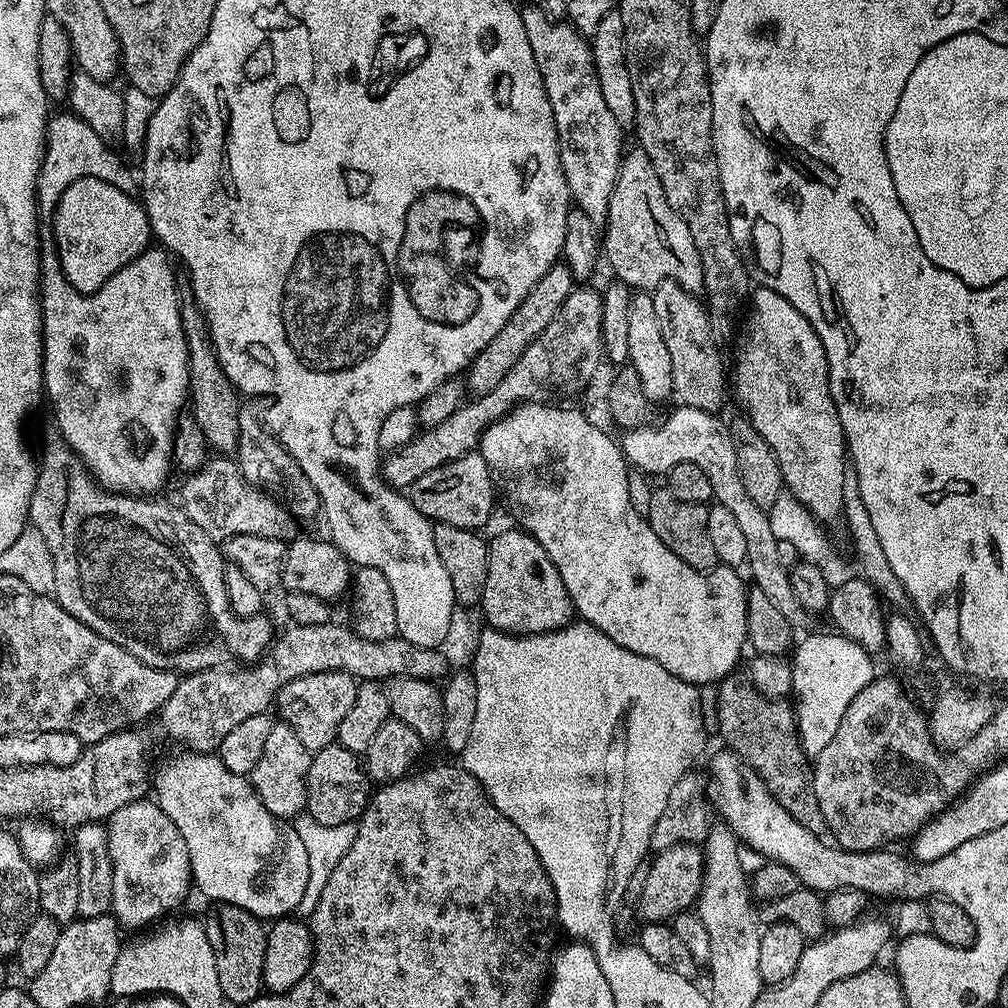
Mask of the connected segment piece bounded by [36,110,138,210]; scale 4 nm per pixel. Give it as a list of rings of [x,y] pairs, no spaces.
[[[65,110],[51,117],[46,129],[44,142],[44,159],[40,162],[40,173],[36,179],[36,206],[44,210],[44,207],[55,206],[62,198],[63,192],[72,182],[77,182],[83,176],[93,176],[104,179],[124,192],[135,193],[138,188],[138,176],[131,172],[120,161],[121,153],[115,152],[115,147],[110,146],[109,141],[102,139],[86,122],[82,122],[71,111]]]

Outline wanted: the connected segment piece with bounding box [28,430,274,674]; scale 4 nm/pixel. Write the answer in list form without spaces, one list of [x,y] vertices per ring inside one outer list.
[[[49,430],[44,436],[44,445],[38,448],[38,467],[36,469],[36,485],[34,494],[30,498],[30,510],[28,518],[31,527],[42,534],[42,542],[46,542],[46,550],[50,550],[50,558],[54,562],[54,586],[56,587],[54,599],[56,603],[61,604],[78,622],[90,626],[101,638],[110,638],[118,646],[122,646],[134,658],[138,658],[146,666],[162,668],[166,672],[175,672],[177,674],[187,674],[190,672],[201,672],[206,667],[204,660],[204,639],[208,635],[220,635],[224,639],[224,648],[232,656],[237,656],[240,662],[255,662],[268,651],[273,639],[272,624],[267,620],[264,614],[251,616],[248,619],[240,619],[232,612],[228,605],[226,586],[224,585],[224,571],[226,561],[218,547],[217,541],[212,540],[202,530],[202,526],[194,526],[190,518],[184,513],[183,508],[175,503],[167,504],[160,498],[149,498],[144,494],[125,494],[122,492],[110,492],[107,488],[101,488],[96,483],[92,473],[85,468],[75,452],[70,451],[68,443],[63,436],[55,430]]]

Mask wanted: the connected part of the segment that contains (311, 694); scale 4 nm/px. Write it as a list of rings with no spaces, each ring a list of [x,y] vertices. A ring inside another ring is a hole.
[[[319,672],[294,678],[277,693],[274,708],[280,711],[279,719],[298,734],[298,742],[314,754],[336,740],[338,726],[354,704],[356,686],[357,681],[349,672]]]

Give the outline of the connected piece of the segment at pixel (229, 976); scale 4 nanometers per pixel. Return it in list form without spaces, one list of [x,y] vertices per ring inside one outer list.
[[[213,903],[209,908],[212,909],[202,916],[202,923],[206,938],[213,947],[222,994],[229,1005],[247,1006],[250,1001],[261,995],[264,988],[262,962],[268,941],[265,925],[254,914],[233,904]]]

